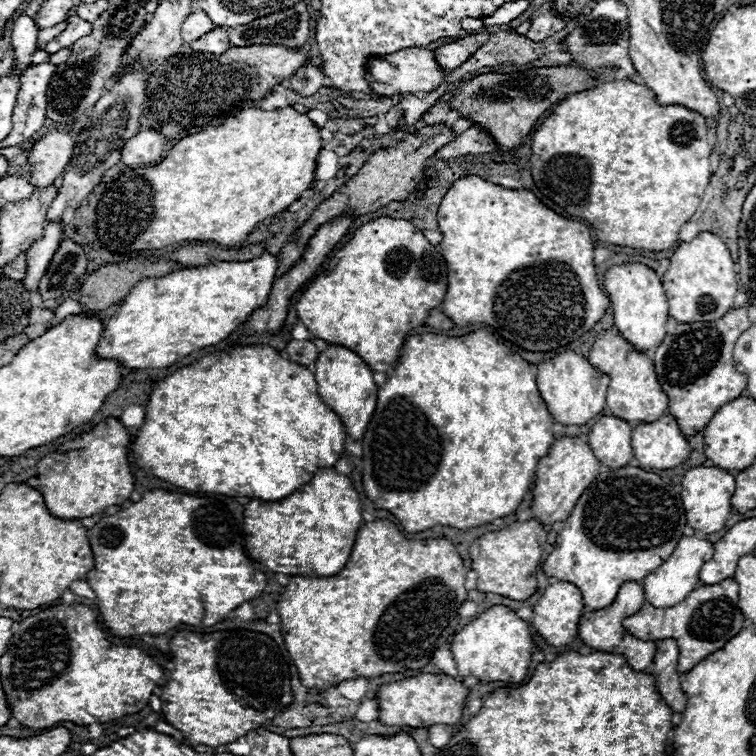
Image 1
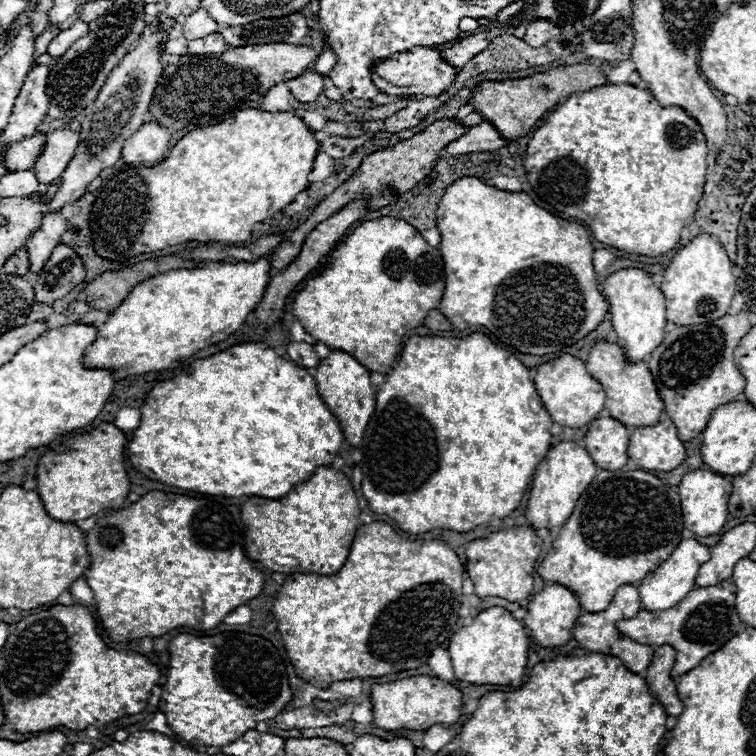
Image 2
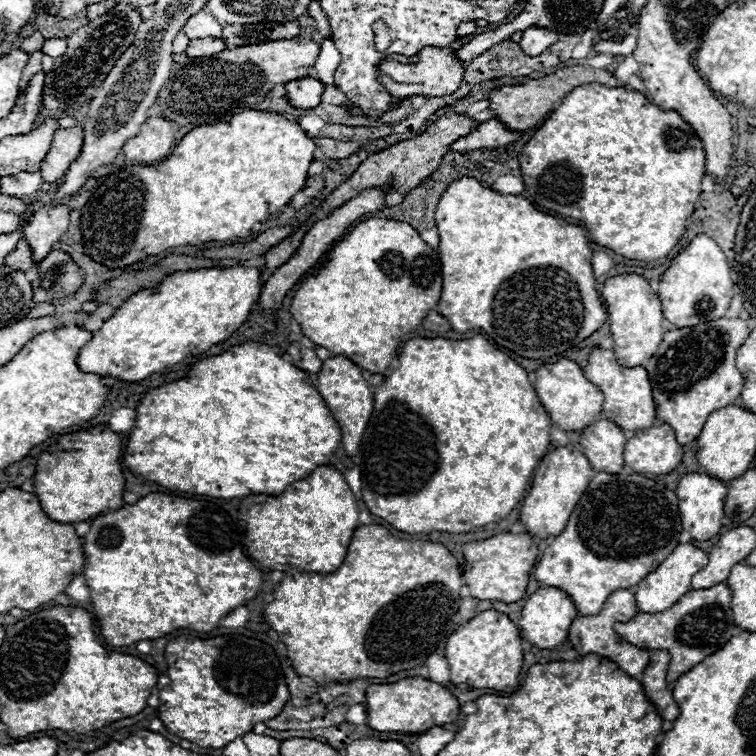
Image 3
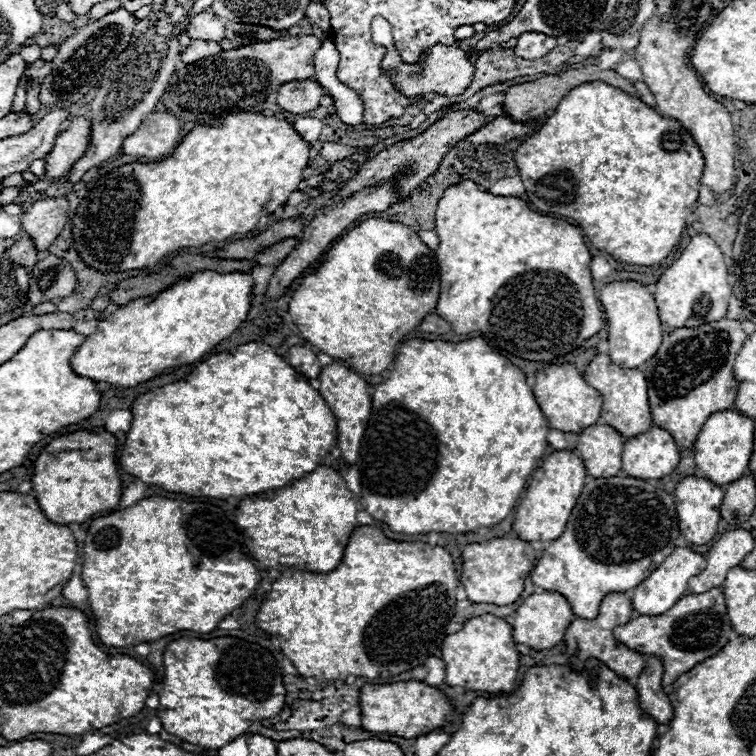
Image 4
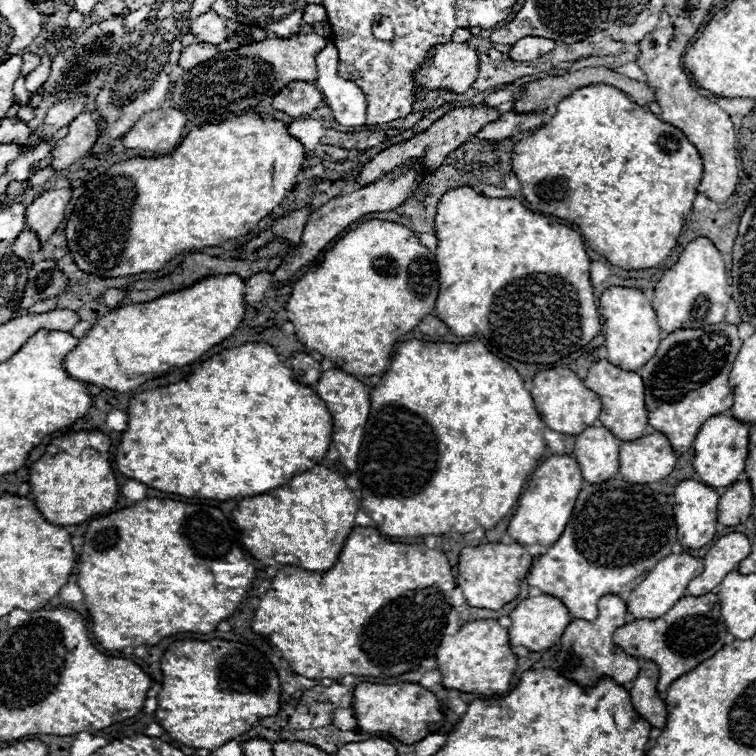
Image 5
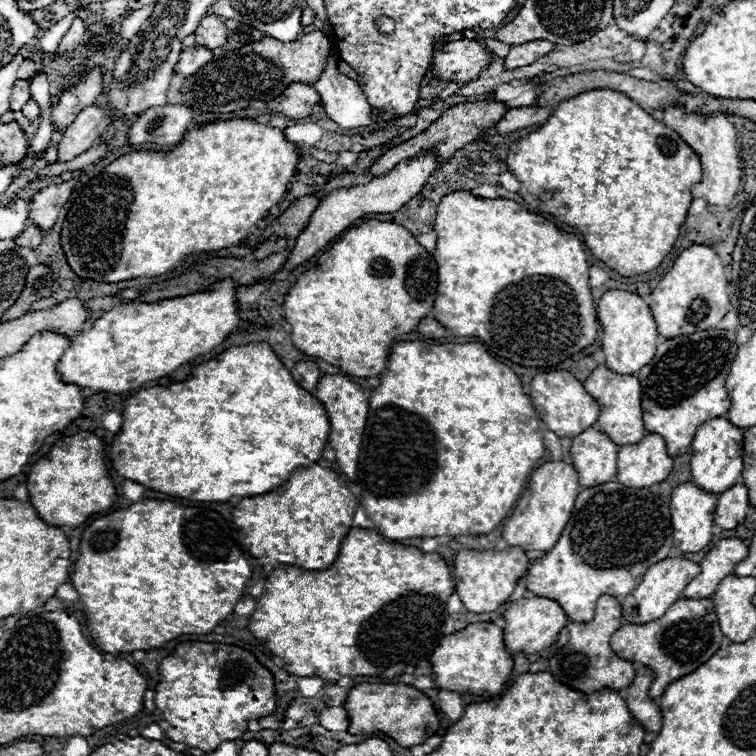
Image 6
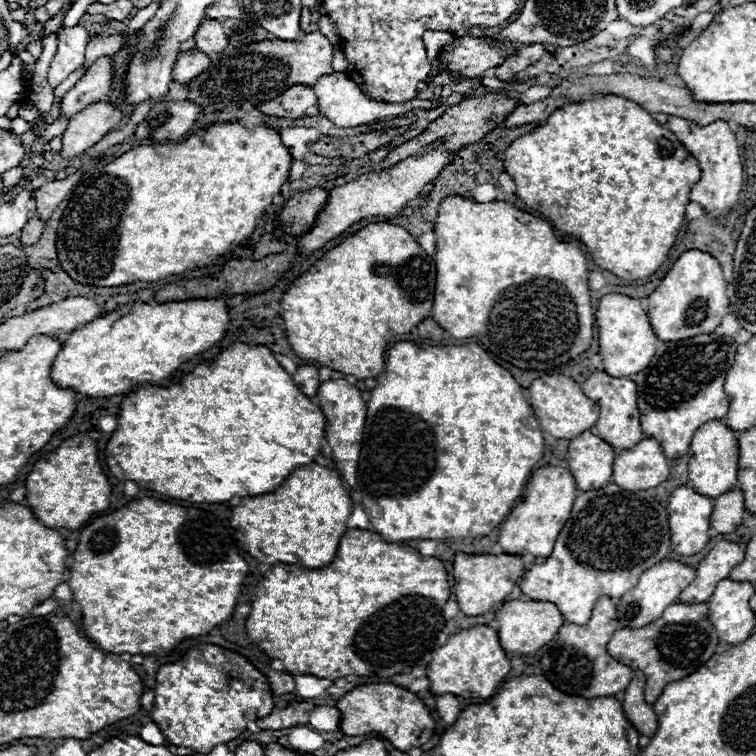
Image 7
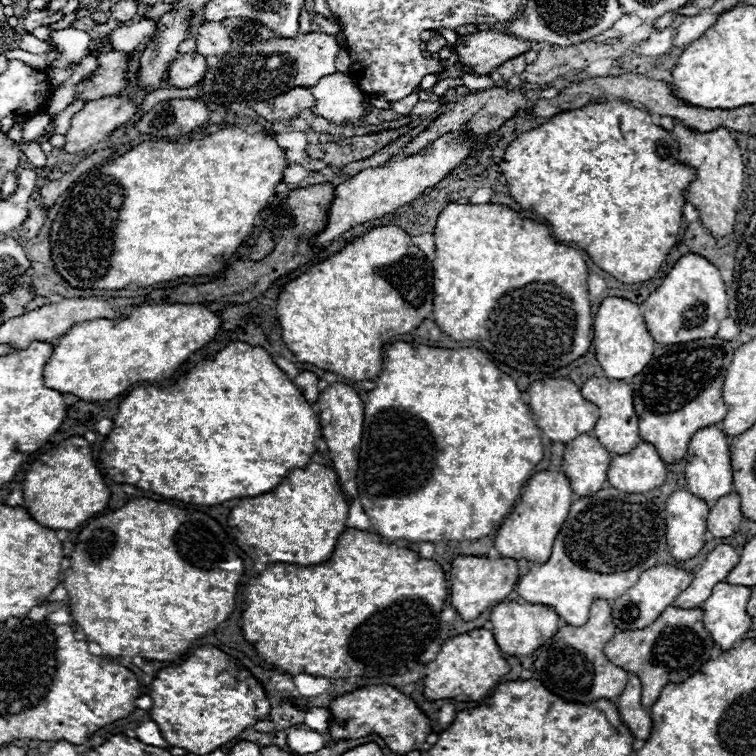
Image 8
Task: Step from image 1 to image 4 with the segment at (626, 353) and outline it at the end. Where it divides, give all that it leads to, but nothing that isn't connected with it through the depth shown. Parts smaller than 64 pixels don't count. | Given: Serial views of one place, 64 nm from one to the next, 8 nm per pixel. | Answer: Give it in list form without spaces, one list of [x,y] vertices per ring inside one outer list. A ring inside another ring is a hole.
[[[598,354],[588,370],[586,370],[586,382],[596,388],[604,400],[602,406],[602,420],[616,428],[624,438],[634,438],[638,434],[644,434],[652,428],[652,416],[650,416],[650,406],[648,406],[648,386],[646,378],[640,370],[622,370],[616,366],[608,354]]]

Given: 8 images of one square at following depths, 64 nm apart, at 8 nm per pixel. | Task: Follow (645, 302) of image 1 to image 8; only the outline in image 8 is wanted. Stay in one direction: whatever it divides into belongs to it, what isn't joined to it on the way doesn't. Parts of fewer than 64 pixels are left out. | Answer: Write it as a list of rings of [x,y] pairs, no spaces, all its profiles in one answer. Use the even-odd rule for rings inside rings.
[[[606,298],[602,300],[596,318],[594,318],[594,350],[596,360],[600,362],[604,376],[610,380],[630,380],[640,374],[652,354],[654,354],[654,340],[648,336],[644,326],[644,316],[638,304],[624,300],[624,298]]]

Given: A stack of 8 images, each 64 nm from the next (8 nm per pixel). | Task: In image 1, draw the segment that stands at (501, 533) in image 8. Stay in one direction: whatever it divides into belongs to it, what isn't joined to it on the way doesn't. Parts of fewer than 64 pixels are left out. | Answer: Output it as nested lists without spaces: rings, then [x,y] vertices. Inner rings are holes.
[[[560,438],[556,440],[548,454],[538,462],[534,490],[532,490],[532,516],[544,526],[552,526],[554,522],[566,520],[582,496],[582,492],[590,486],[594,476],[598,476],[600,462],[594,458],[590,446],[580,438]]]

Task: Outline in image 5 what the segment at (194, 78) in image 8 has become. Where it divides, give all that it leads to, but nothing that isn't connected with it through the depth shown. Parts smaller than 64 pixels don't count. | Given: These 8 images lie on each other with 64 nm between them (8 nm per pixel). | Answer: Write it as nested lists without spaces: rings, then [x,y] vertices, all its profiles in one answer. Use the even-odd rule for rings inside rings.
[[[192,44],[192,46],[188,46],[188,48],[182,50],[182,56],[180,56],[180,60],[178,60],[178,66],[180,66],[184,72],[188,72],[188,70],[192,70],[194,66],[198,66],[198,64],[214,58],[216,54],[218,54],[218,50],[216,50],[216,46],[212,46],[212,44]]]

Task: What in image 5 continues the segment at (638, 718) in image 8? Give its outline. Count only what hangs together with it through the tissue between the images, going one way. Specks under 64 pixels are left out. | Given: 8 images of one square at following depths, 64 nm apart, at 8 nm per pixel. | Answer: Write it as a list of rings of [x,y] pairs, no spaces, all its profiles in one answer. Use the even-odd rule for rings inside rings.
[[[640,662],[640,672],[632,686],[628,688],[634,710],[652,726],[664,728],[666,724],[666,706],[656,692],[658,682],[658,666],[654,662]]]

